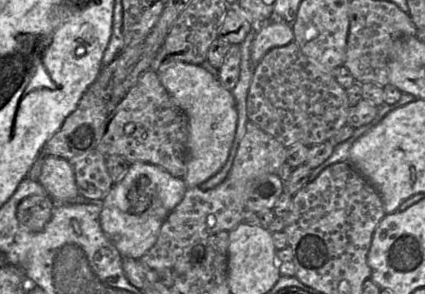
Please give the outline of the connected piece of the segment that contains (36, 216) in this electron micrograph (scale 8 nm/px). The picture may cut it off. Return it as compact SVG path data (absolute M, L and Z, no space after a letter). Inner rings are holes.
M47 195L28 196L19 204L17 218L29 231L40 232L50 221L55 204Z

